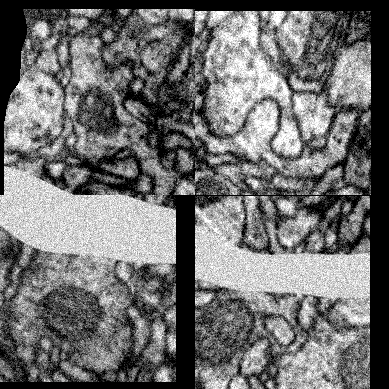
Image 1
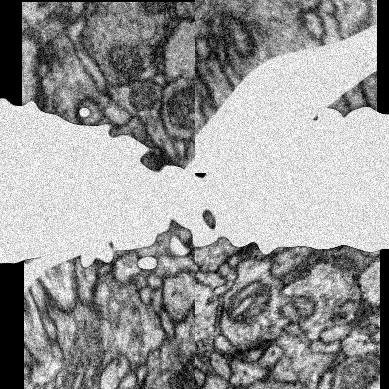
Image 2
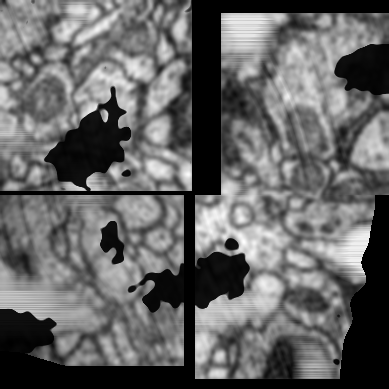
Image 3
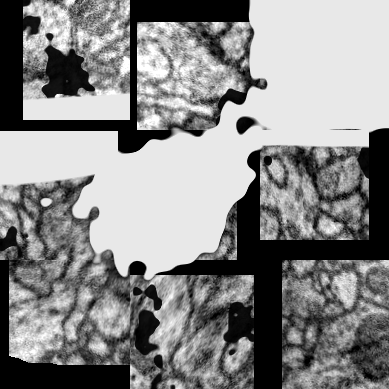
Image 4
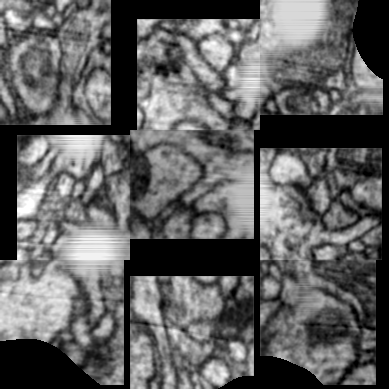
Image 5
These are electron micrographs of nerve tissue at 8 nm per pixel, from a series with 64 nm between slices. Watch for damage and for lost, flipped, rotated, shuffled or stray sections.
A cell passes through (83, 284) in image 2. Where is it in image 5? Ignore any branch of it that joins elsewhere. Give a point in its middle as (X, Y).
(190, 302)

